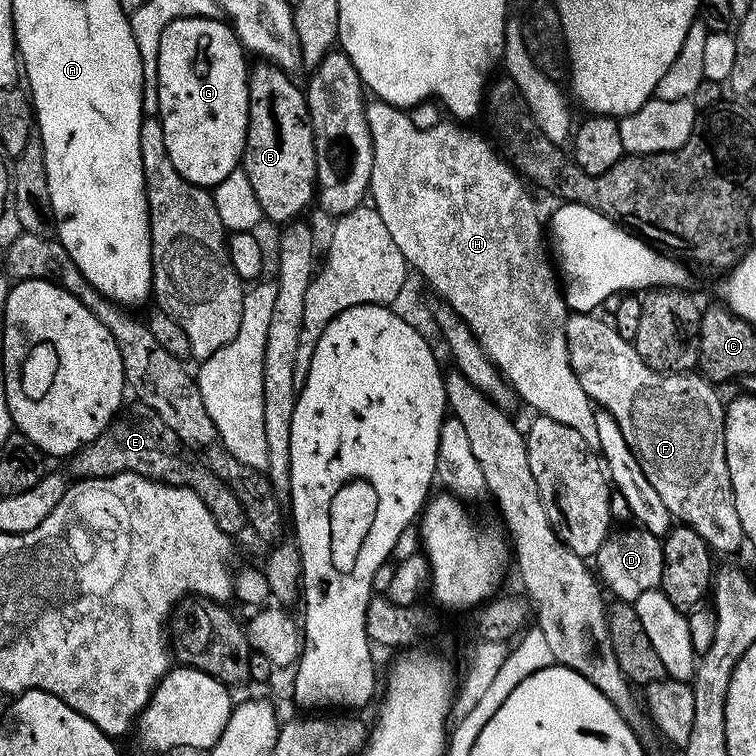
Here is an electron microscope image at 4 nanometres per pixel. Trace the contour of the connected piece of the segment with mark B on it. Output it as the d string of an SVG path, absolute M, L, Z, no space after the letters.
M256 62L251 65L248 73L248 133L246 134L246 142L244 143L244 155L242 157L242 167L246 178L250 180L250 187L254 190L254 198L258 198L258 206L262 213L263 219L273 220L276 226L283 226L297 218L303 217L304 211L308 207L313 207L314 197L316 194L316 147L314 146L314 138L312 137L312 123L308 121L308 98L303 87L300 88L292 81L293 77L284 69L279 68L276 64L267 62Z

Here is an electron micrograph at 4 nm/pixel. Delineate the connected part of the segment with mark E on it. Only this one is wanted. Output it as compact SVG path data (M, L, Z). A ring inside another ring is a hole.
M139 402L130 404L108 425L106 431L98 434L98 438L89 444L82 445L71 457L73 477L76 480L93 480L123 472L136 472L139 476L147 476L149 480L162 484L189 488L198 494L198 498L202 498L206 510L210 510L214 522L218 522L226 535L235 537L236 532L245 531L242 502L238 502L234 490L230 490L222 478L218 478L198 460L196 453L180 441L178 434L174 434L174 430L170 430L170 426L166 426L166 422L162 422L162 418L158 418L150 406Z

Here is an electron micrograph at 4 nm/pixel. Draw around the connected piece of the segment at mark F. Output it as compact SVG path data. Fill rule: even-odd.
M572 314L569 315L568 321L564 323L570 366L572 367L573 374L578 378L582 390L588 392L588 396L592 399L593 405L599 406L603 411L609 412L614 418L614 422L618 422L618 430L622 430L622 438L626 438L626 446L630 446L634 458L638 460L638 464L642 468L642 474L644 474L646 478L650 480L650 484L658 490L659 497L662 498L673 517L675 517L681 525L688 525L695 530L702 539L705 540L710 549L716 552L717 550L720 552L738 551L740 543L743 545L746 537L742 530L742 522L738 522L738 510L734 506L730 470L726 462L726 434L724 433L725 401L723 399L720 401L719 394L712 389L715 387L695 371L655 372L655 370L636 353L636 345L633 341L623 340L609 321L607 324L606 321L599 320L598 317L599 315L596 314Z

